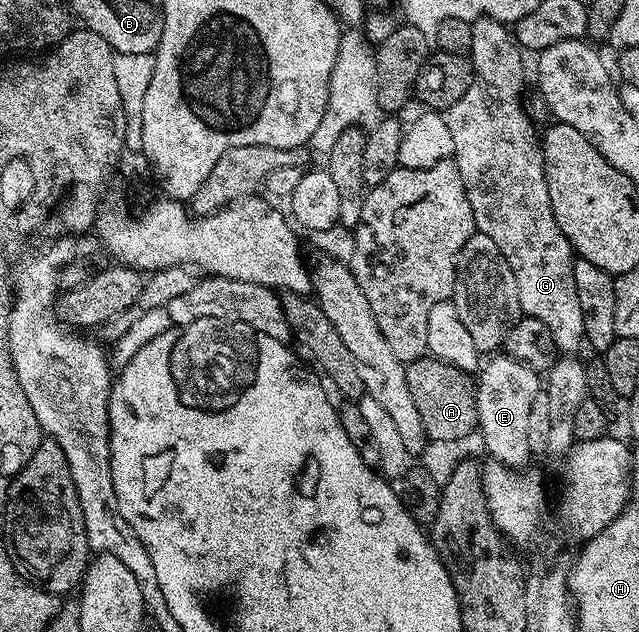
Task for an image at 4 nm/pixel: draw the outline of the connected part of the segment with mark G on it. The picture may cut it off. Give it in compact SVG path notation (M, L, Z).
M482 16L482 17L477 18L476 21L471 22L471 27L472 27L472 45L471 45L471 48L469 50L469 58L470 58L471 64L473 66L473 72L474 72L473 81L472 81L472 84L470 85L469 89L467 89L465 95L463 95L463 97L461 97L461 99L459 99L459 101L457 101L457 103L452 105L451 108L449 108L449 110L447 110L445 113L445 116L447 118L447 122L449 123L450 135L453 138L453 147L454 147L453 160L456 164L456 169L458 171L458 174L461 175L464 200L467 201L470 205L472 224L474 225L474 228L476 229L476 232L488 235L489 239L493 240L493 243L496 243L497 249L499 251L501 251L501 253L503 255L505 255L506 262L509 263L510 270L513 271L514 279L517 282L518 301L519 301L520 312L524 316L537 318L538 321L545 323L547 329L550 331L550 333L552 335L552 341L556 347L556 350L558 352L561 352L562 354L565 354L565 355L573 355L573 354L576 354L577 352L580 352L579 349L581 347L584 348L585 340L586 340L586 337L584 335L584 320L582 318L581 305L579 304L579 302L577 300L576 284L573 280L572 267L573 267L574 262L575 262L575 252L574 252L574 249L572 248L571 244L569 243L569 241L566 239L564 232L561 231L561 229L557 226L556 217L553 215L552 207L551 207L551 204L549 203L549 191L548 191L547 177L546 177L546 173L544 171L542 146L539 144L538 134L536 133L536 135L535 135L535 131L531 125L531 121L530 121L530 119L529 119L529 117L528 117L528 115L527 115L527 113L526 113L526 111L525 111L525 109L521 103L521 93L523 91L523 85L525 83L525 73L523 71L523 59L521 57L521 55L523 55L523 53L522 53L522 50L520 49L519 45L516 44L516 40L513 36L512 30L510 28L508 28L508 26L506 24L504 24L504 22L494 21L491 17Z

